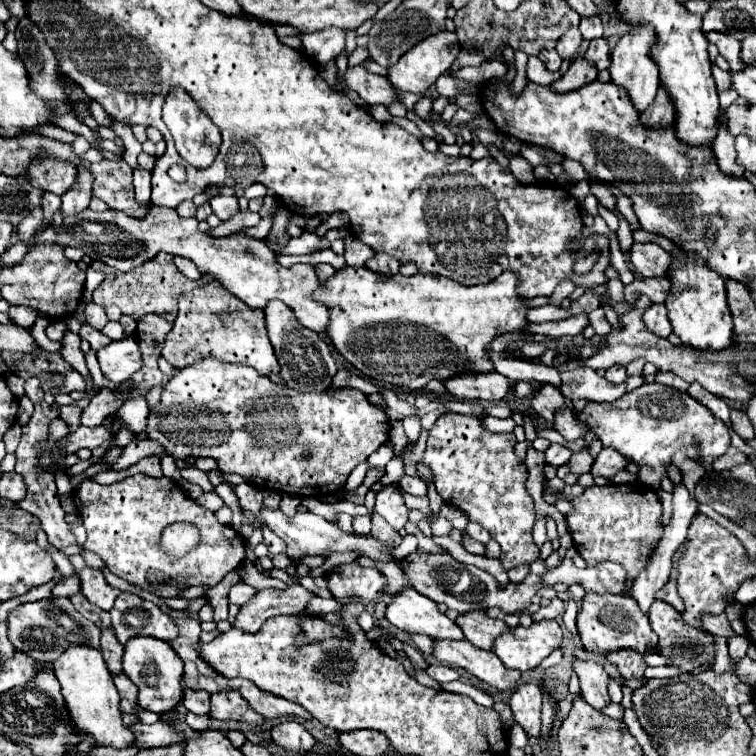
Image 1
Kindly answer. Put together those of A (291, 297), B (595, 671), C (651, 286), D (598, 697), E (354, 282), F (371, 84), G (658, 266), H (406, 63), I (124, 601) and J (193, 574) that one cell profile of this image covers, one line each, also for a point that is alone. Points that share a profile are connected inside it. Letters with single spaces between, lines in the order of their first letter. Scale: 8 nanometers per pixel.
A
B D
C
E
F
G
H
I
J

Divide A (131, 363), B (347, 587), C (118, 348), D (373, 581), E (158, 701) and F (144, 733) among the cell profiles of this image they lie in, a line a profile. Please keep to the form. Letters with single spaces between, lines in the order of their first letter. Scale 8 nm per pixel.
A C
B D
E
F

